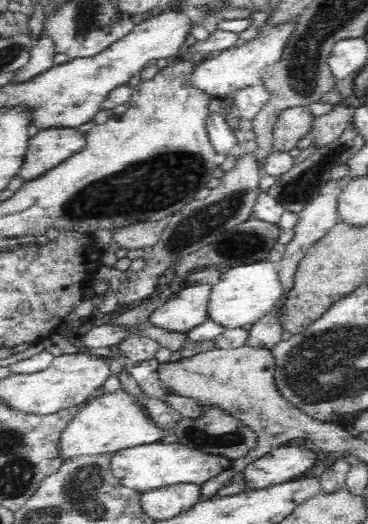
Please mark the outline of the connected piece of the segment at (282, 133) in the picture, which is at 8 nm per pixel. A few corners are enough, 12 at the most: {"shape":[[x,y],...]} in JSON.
{"shape":[[304,106],[281,112],[271,148],[293,150],[313,130]]}

